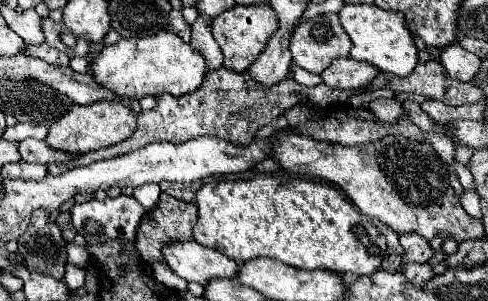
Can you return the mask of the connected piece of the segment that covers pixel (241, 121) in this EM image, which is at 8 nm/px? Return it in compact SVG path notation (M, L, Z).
M220 67L218 71L210 71L206 81L202 83L202 87L190 95L156 97L156 101L158 101L156 107L152 111L142 111L138 115L138 119L136 119L138 127L136 127L134 135L130 135L126 141L116 143L106 149L100 149L100 151L90 151L90 153L78 155L76 159L72 159L68 163L48 165L48 173L54 176L60 175L72 167L82 167L82 165L90 165L100 159L104 161L110 157L126 155L126 153L140 149L140 147L154 143L154 141L168 141L168 143L180 145L180 143L186 143L194 137L218 137L218 139L226 139L236 145L250 145L250 141L254 141L260 127L264 127L270 121L274 121L276 117L284 115L294 105L312 103L312 105L330 109L334 105L342 105L346 101L344 97L346 97L346 91L330 89L324 83L314 85L314 87L302 87L296 81L292 81L290 77L286 77L286 79L282 79L282 83L268 87L268 85L258 85L258 81L254 81L248 71L234 73L230 69Z

